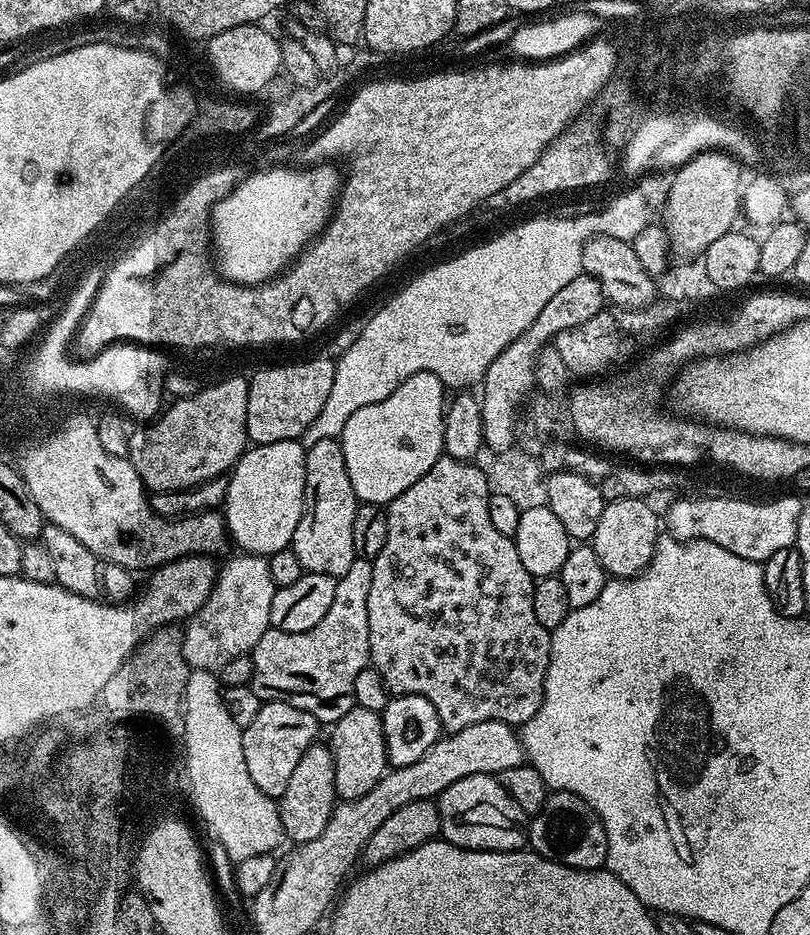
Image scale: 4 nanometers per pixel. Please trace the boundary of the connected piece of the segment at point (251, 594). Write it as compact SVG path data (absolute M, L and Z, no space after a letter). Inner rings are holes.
M236 554L219 565L210 598L190 617L184 628L183 644L188 667L198 672L219 673L226 662L247 656L270 627L270 602L277 587L270 578L267 559L251 554Z

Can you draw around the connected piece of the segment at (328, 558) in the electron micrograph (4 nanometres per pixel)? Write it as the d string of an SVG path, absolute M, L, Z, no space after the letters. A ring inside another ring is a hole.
M339 439L323 440L310 446L304 457L304 513L300 526L294 530L290 547L298 562L302 562L305 572L339 578L350 570L358 558L354 550L354 514L358 507L356 491L346 470L346 458L342 454Z

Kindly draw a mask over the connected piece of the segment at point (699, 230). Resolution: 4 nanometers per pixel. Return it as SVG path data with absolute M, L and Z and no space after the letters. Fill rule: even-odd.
M706 151L698 153L693 160L676 169L672 177L672 185L668 188L668 201L664 204L664 220L662 227L671 244L671 255L681 261L692 262L703 257L704 252L722 234L733 231L737 227L736 215L742 212L742 183L740 179L746 175L745 169L734 156L722 151Z

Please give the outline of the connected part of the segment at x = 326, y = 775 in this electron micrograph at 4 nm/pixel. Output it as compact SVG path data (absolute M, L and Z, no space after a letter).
M314 742L302 754L298 767L294 769L286 790L278 797L280 805L280 825L285 837L293 845L314 842L322 830L326 830L326 822L330 822L330 814L336 809L338 797L334 782L334 758L332 749L327 743Z

